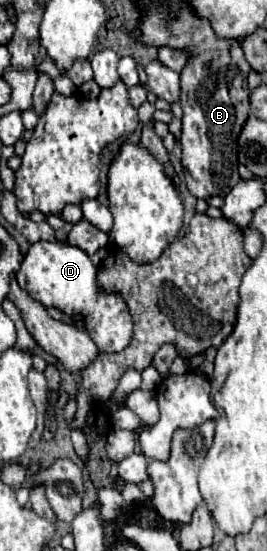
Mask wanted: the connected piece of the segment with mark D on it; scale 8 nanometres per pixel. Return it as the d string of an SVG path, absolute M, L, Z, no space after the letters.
M36 242L24 256L16 280L22 290L46 308L58 308L70 318L78 316L100 352L122 352L134 336L134 322L126 300L116 292L104 292L96 284L96 274L98 268L80 248L64 242Z

